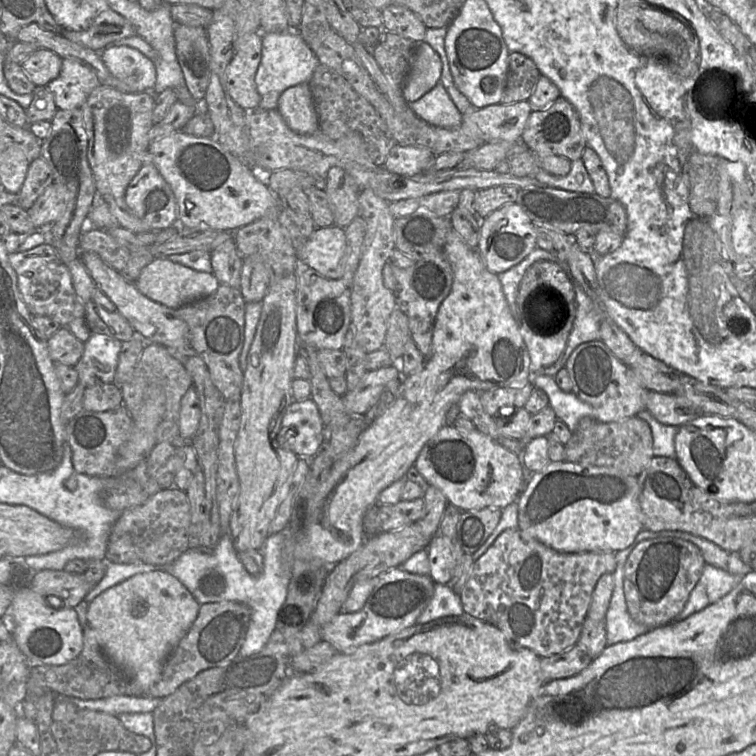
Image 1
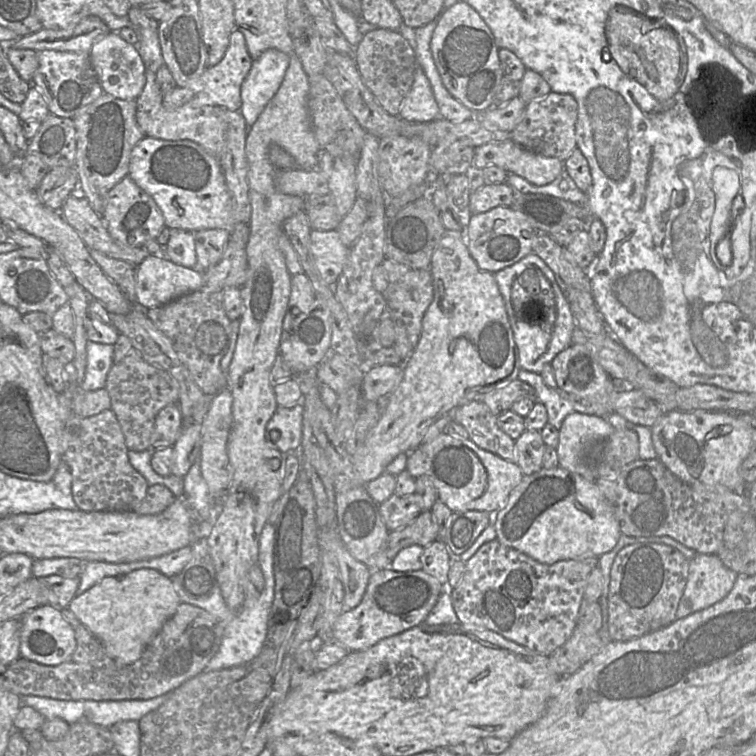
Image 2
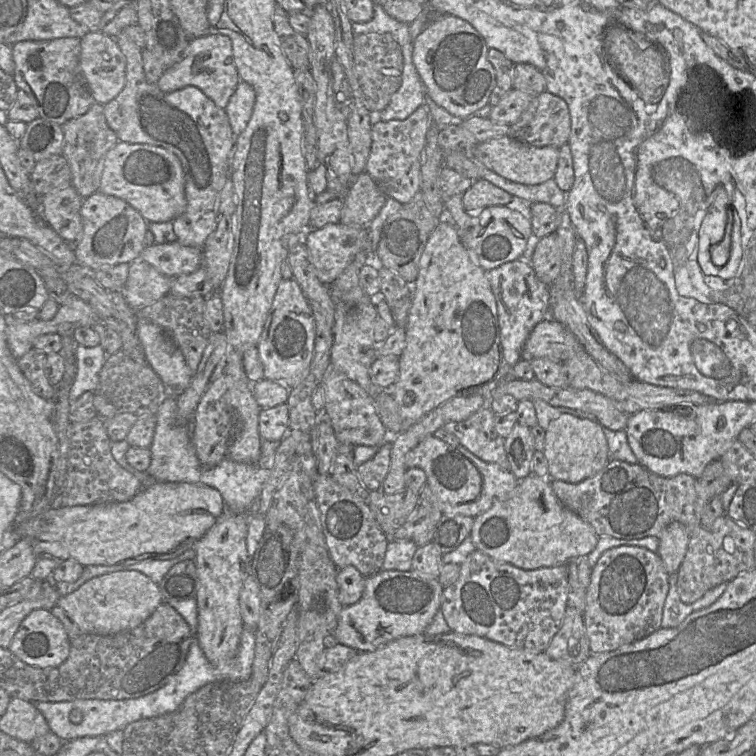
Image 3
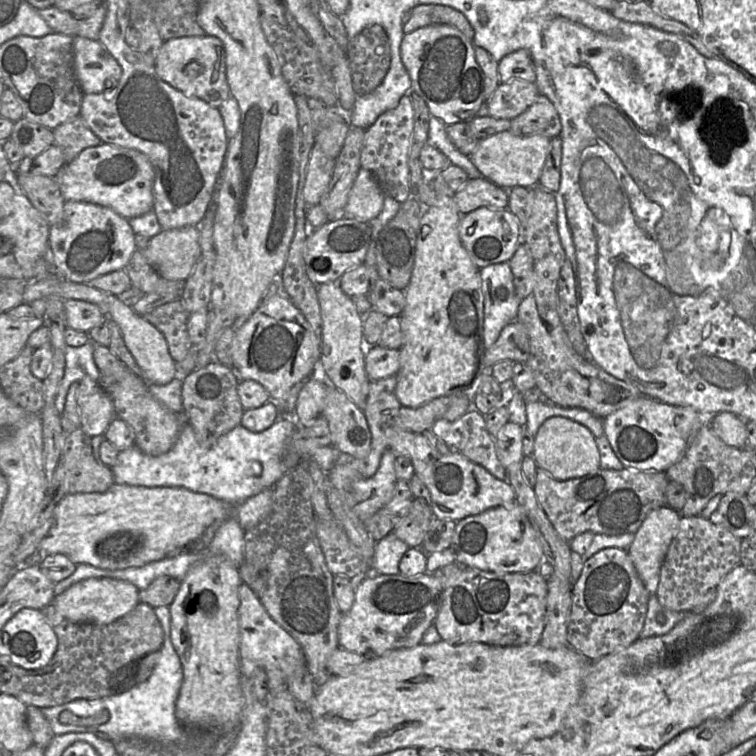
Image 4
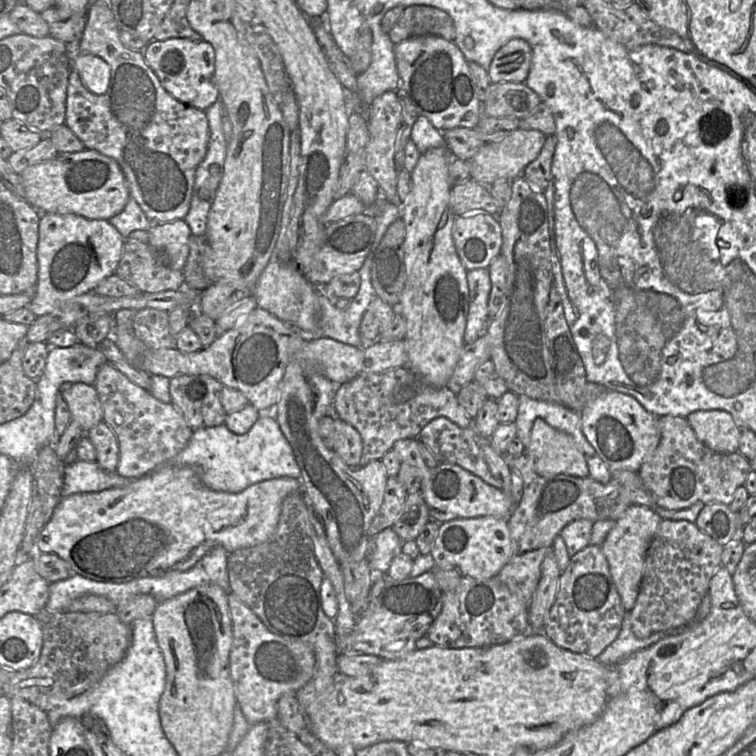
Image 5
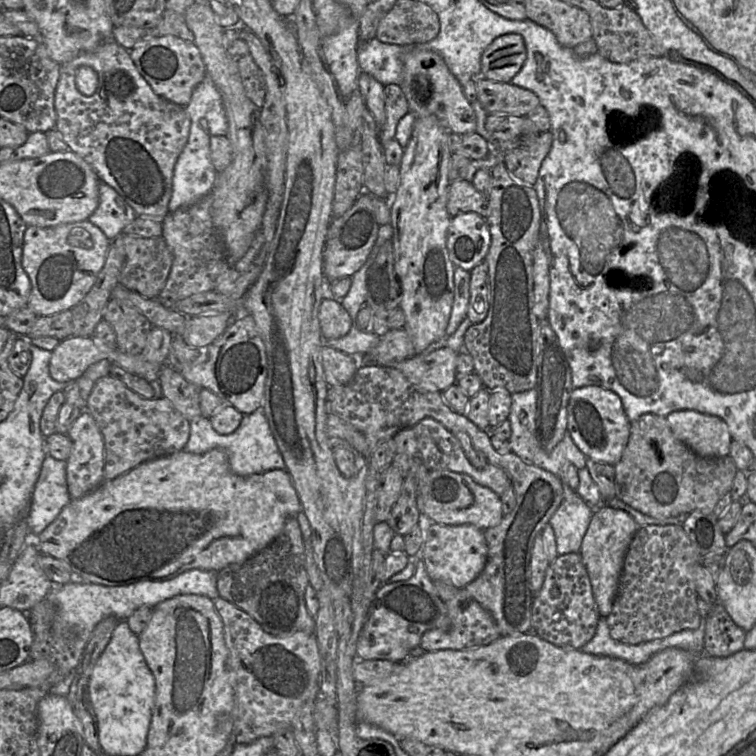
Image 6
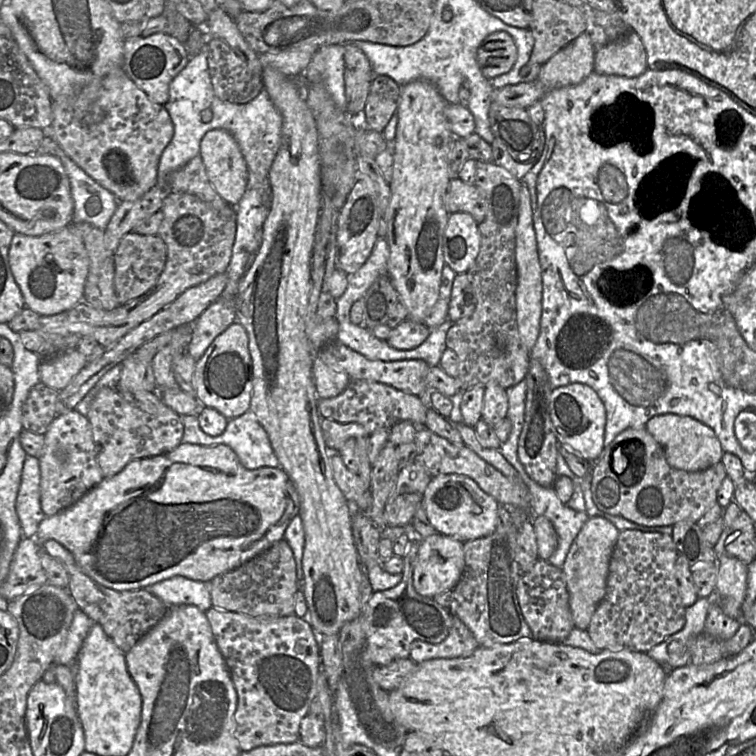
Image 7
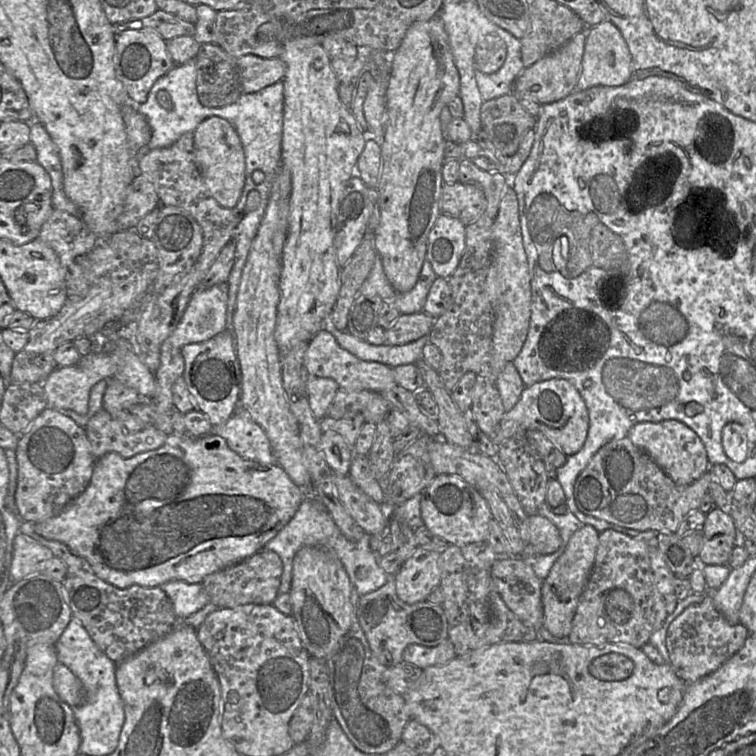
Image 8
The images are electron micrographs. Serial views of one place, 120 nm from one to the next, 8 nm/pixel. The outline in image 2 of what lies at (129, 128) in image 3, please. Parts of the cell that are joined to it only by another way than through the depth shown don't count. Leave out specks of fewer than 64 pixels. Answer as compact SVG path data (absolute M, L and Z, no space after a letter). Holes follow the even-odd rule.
M147 69L146 84L141 94L136 98L136 119L144 136L161 140L193 141L202 146L220 162L227 130L227 125L223 119L223 112L221 110L223 107L210 105L193 107L188 103L173 110L166 109L163 105L163 97L160 95L156 86L155 78L156 75ZM214 228L194 232L197 266L206 270L217 264L222 258L229 239L230 231Z

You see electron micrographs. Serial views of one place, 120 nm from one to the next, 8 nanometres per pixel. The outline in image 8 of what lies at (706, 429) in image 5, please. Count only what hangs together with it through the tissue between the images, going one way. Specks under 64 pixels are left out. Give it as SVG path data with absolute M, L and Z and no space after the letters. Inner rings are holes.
M678 420L637 423L627 436L678 485L690 484L710 471L711 465L703 442L690 427Z

